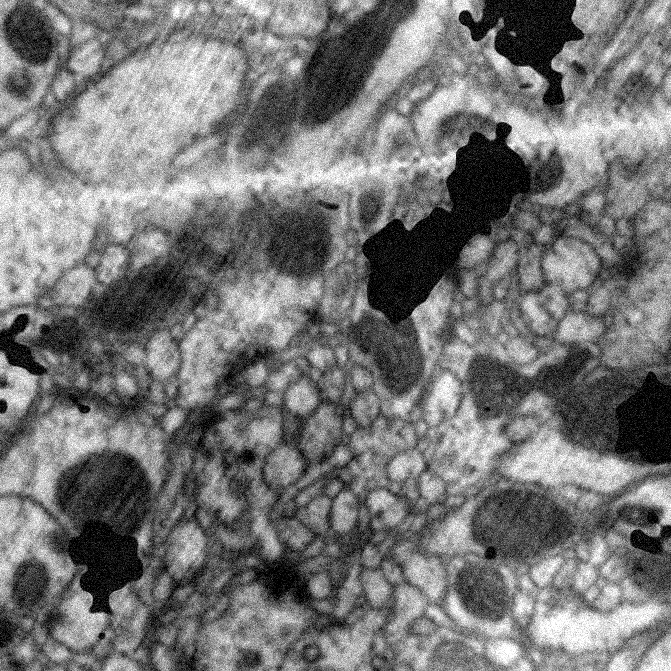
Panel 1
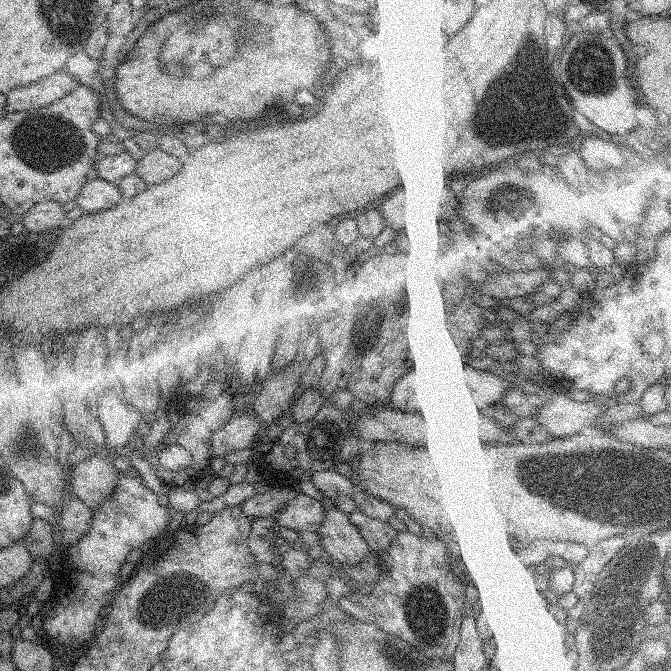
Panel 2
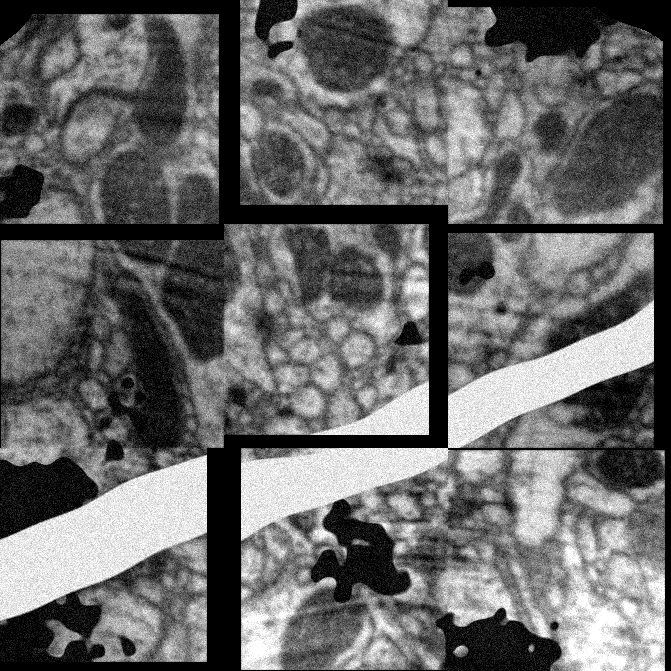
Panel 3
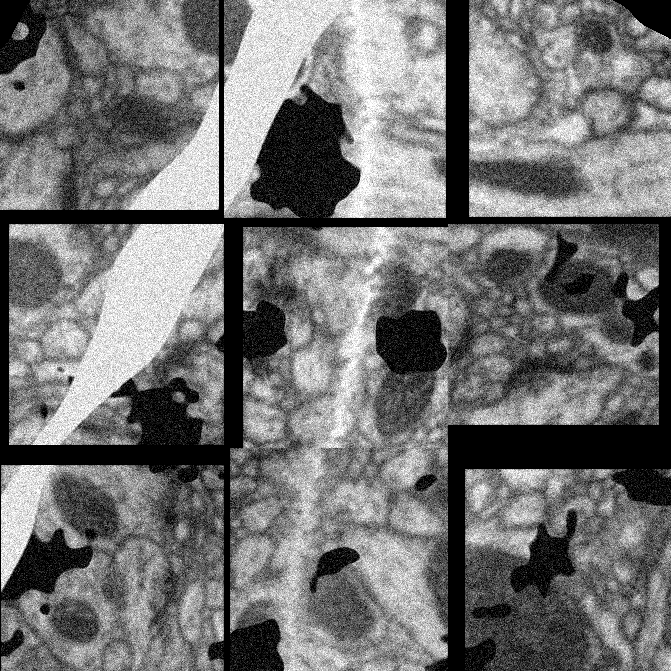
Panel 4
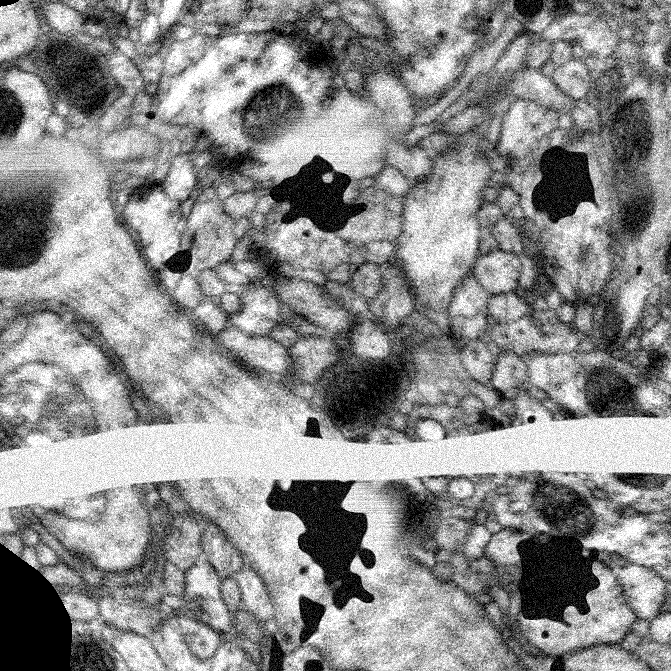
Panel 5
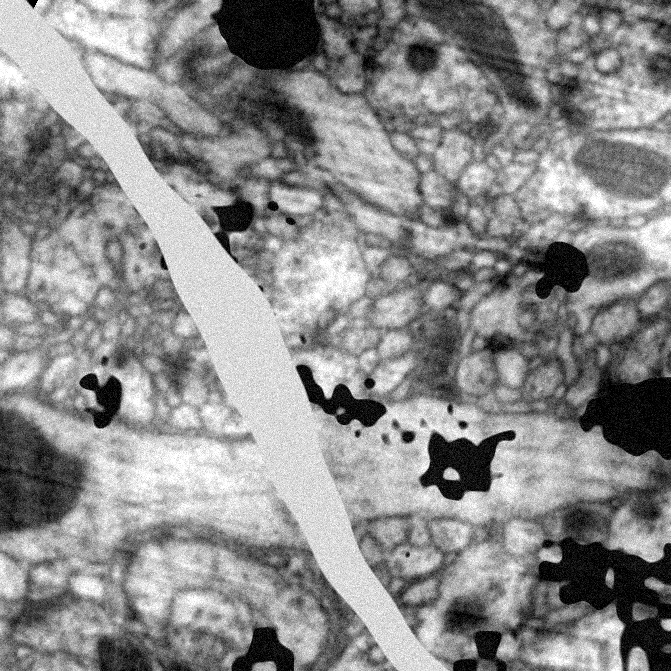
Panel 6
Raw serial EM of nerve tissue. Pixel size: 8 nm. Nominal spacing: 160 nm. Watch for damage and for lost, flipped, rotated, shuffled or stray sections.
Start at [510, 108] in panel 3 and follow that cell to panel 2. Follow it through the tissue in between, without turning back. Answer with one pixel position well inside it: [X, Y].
[564, 414]

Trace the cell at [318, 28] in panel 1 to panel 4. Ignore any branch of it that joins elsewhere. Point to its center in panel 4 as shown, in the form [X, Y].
[608, 109]

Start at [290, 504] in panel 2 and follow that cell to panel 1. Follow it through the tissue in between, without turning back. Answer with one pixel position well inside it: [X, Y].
[386, 512]

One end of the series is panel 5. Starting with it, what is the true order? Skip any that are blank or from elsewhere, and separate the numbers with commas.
5, 6, 2, 4, 1, 3

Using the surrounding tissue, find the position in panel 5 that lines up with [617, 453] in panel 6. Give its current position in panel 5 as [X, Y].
[440, 635]

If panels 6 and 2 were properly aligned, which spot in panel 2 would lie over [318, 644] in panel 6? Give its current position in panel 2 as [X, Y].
[140, 86]

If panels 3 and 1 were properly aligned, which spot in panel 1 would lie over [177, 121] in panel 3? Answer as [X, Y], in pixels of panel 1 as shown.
[349, 84]

